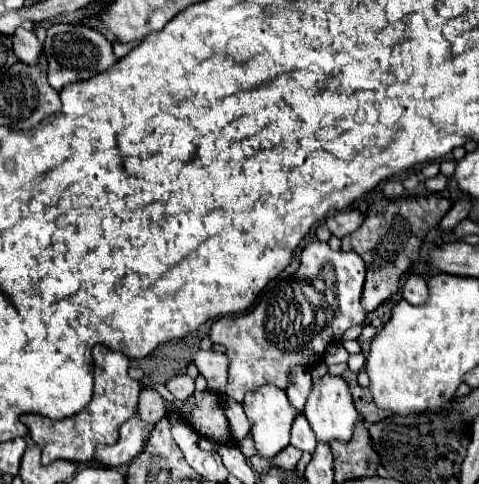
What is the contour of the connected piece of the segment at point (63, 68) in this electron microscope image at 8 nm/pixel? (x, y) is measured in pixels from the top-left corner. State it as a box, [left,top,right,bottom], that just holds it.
[43,22,117,90]

